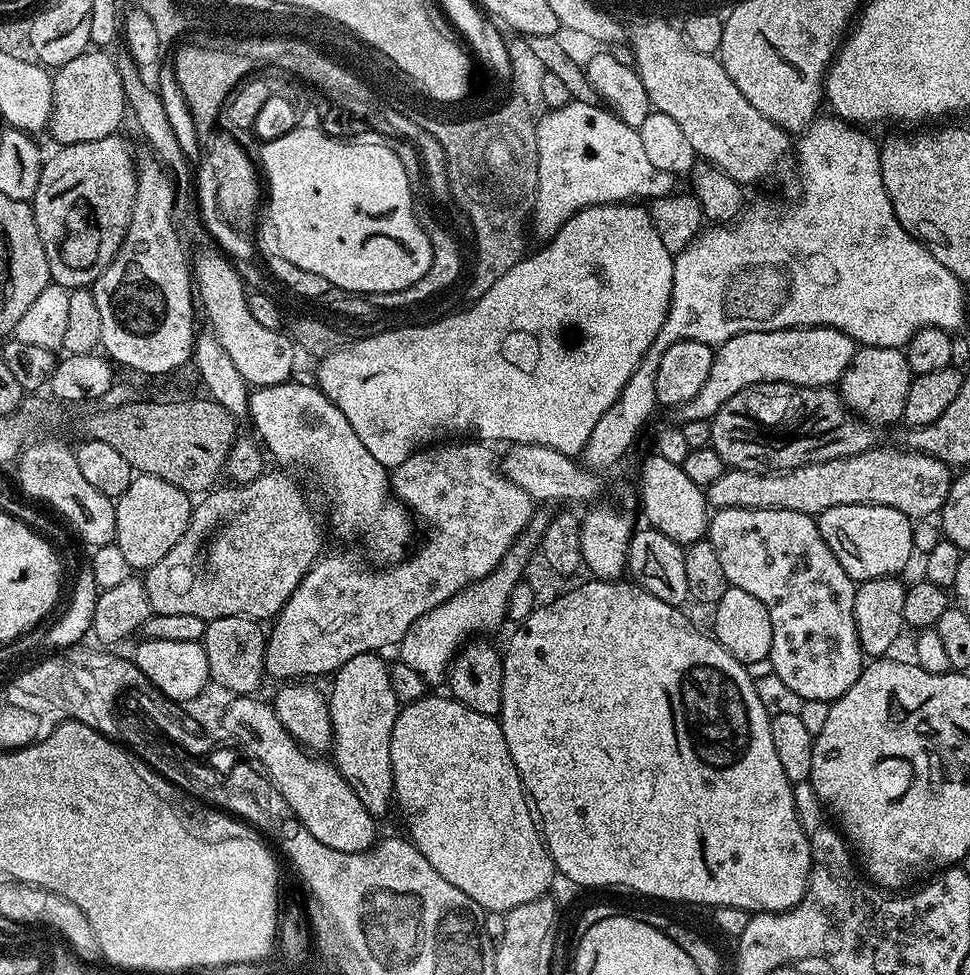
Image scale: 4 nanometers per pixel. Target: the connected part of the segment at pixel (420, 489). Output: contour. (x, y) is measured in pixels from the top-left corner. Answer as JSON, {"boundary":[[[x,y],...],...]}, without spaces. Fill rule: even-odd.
{"boundary":[[[444,442],[439,446],[425,447],[391,469],[390,483],[396,499],[413,517],[420,519],[421,516],[432,527],[428,541],[407,558],[391,566],[377,567],[377,572],[359,564],[352,556],[321,555],[304,575],[294,594],[290,594],[280,615],[275,617],[273,628],[267,633],[264,670],[271,679],[273,676],[279,682],[292,682],[297,678],[327,677],[350,662],[354,654],[379,653],[384,650],[380,648],[399,645],[406,630],[410,630],[422,614],[442,606],[442,602],[486,578],[486,574],[499,566],[512,543],[532,521],[534,501],[529,492],[522,491],[502,471],[498,456],[488,448],[491,447],[484,442]]]}

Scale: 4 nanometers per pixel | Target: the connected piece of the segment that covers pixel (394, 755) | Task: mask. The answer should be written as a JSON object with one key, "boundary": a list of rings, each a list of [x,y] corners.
{"boundary":[[[426,694],[421,700],[403,705],[390,734],[390,762],[394,800],[404,811],[407,835],[416,849],[462,894],[474,898],[481,910],[508,912],[514,906],[534,902],[552,884],[554,865],[543,835],[534,819],[533,809],[510,758],[506,738],[495,716],[478,714],[462,706],[451,695]]]}

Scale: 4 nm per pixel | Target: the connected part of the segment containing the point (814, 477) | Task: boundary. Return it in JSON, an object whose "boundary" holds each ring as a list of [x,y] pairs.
{"boundary":[[[873,446],[846,458],[798,464],[785,472],[751,472],[728,468],[706,490],[708,503],[717,508],[773,508],[798,510],[798,514],[820,517],[834,506],[890,506],[911,520],[939,513],[949,493],[949,465],[924,452]]]}

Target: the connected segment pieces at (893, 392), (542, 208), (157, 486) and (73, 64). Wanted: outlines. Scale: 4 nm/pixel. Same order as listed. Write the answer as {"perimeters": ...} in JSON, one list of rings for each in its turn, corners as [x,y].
{"perimeters":[[[[857,347],[850,366],[838,381],[838,391],[844,403],[859,419],[873,425],[900,424],[906,410],[906,394],[910,394],[913,373],[908,357],[899,348]]],[[[570,100],[562,107],[549,109],[537,121],[538,186],[530,213],[532,234],[542,242],[551,240],[576,212],[590,205],[625,203],[632,199],[660,199],[673,193],[674,176],[671,171],[655,168],[649,161],[639,129],[627,126],[617,119],[607,107],[599,103],[584,103]]],[[[139,474],[133,475],[130,486],[126,486],[126,490],[121,496],[115,497],[114,503],[116,506],[114,543],[118,546],[118,550],[122,550],[126,562],[134,570],[153,568],[158,562],[162,562],[162,558],[166,558],[166,554],[170,554],[170,550],[174,550],[174,542],[178,542],[178,538],[182,538],[182,534],[186,534],[194,507],[193,497],[187,492],[178,490],[178,486],[170,486],[170,482],[162,482],[162,478]]],[[[89,50],[70,58],[61,68],[55,69],[52,78],[52,119],[47,131],[57,145],[94,142],[98,138],[115,136],[121,131],[120,123],[126,116],[126,101],[122,74],[118,74],[115,59],[104,50]]]]}

